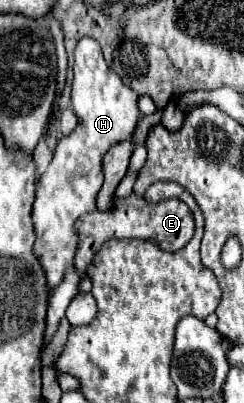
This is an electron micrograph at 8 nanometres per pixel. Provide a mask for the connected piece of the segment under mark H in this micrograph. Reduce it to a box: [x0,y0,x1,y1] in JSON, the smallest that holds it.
[32,37,140,293]

